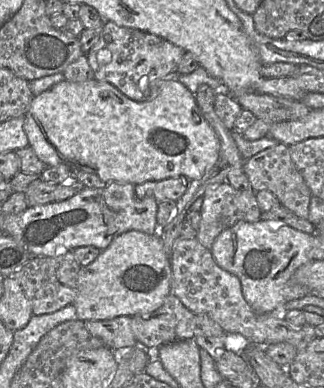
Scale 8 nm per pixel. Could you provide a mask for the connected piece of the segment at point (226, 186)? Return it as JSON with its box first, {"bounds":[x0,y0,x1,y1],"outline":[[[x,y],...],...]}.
{"bounds":[197,181,262,250],"outline":[[[227,181],[206,191],[200,212],[201,221],[197,239],[204,247],[210,250],[217,236],[225,229],[230,228],[239,221],[257,222],[261,220],[262,214],[254,190],[237,190]]]}

